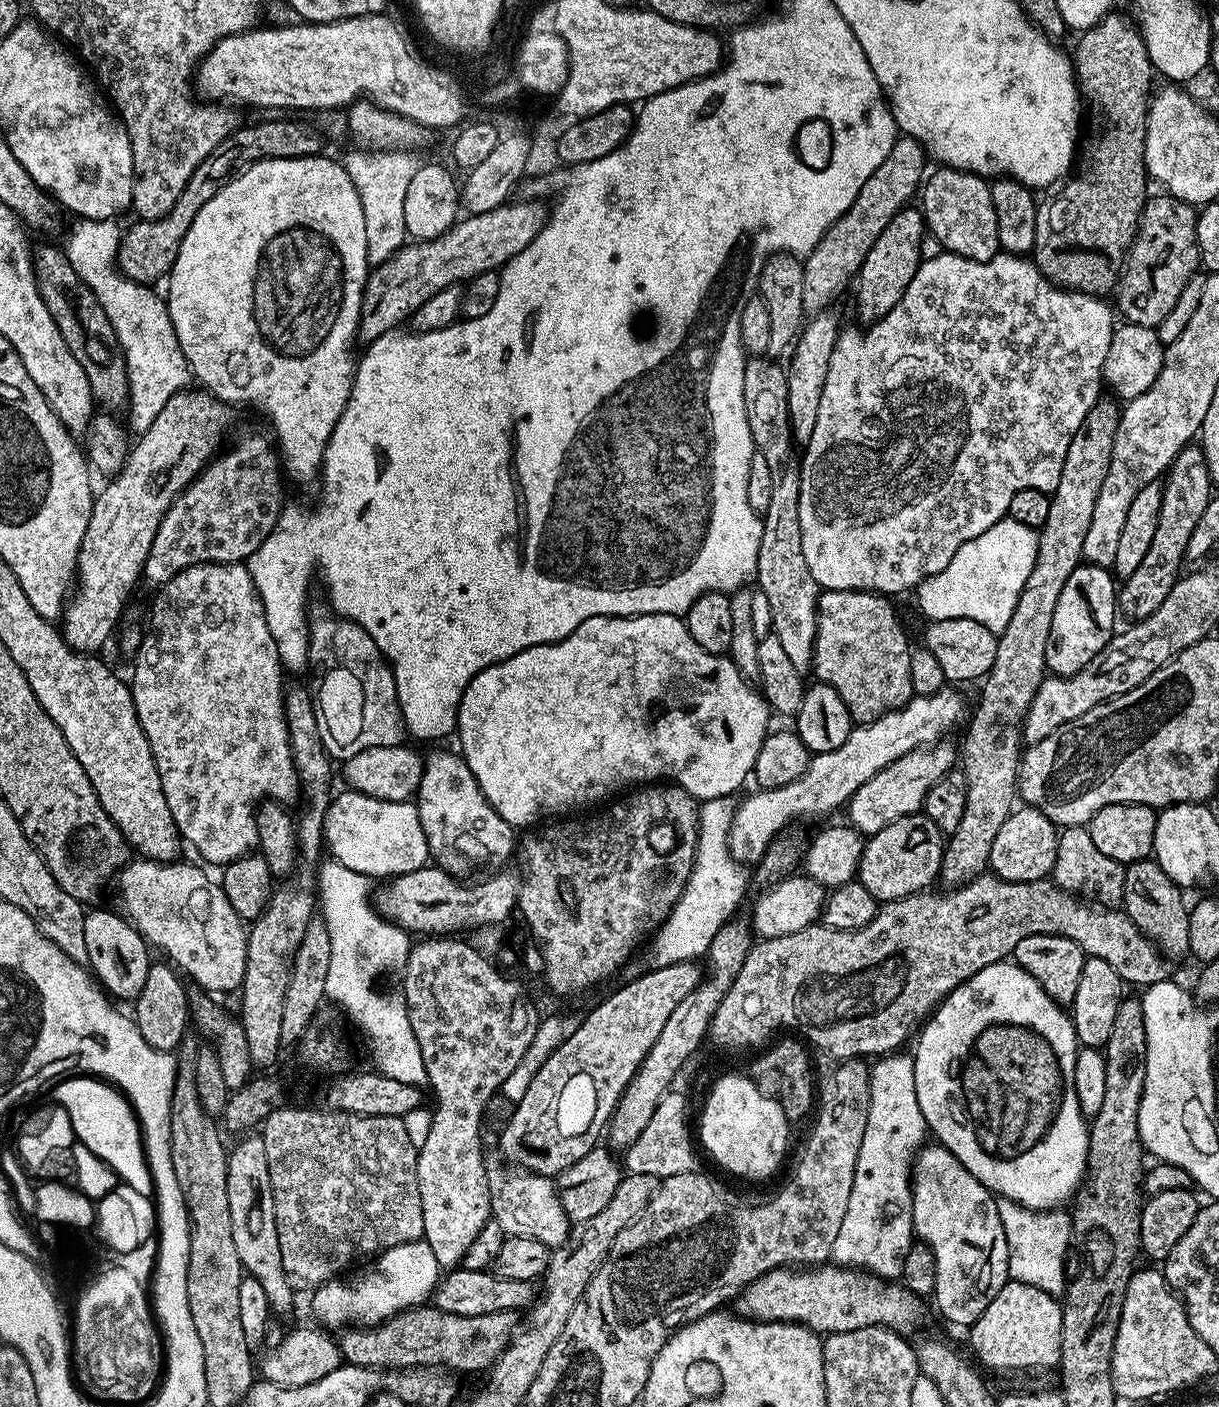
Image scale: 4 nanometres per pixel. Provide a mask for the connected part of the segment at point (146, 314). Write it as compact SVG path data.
M80 218L75 222L77 224L64 242L64 249L70 266L78 278L90 286L114 328L127 364L128 424L130 428L132 426L133 433L140 435L150 428L173 394L187 387L186 382L192 376L191 368L170 322L167 301L161 295L159 297L153 287L134 282L117 268L115 261L122 235L117 221Z

